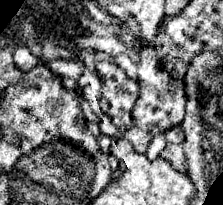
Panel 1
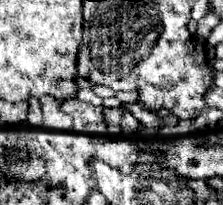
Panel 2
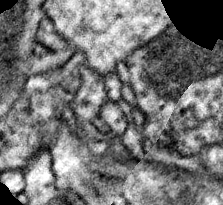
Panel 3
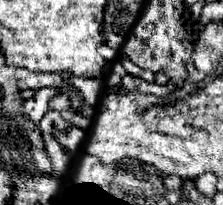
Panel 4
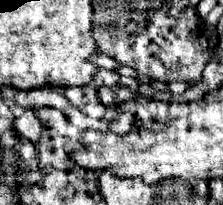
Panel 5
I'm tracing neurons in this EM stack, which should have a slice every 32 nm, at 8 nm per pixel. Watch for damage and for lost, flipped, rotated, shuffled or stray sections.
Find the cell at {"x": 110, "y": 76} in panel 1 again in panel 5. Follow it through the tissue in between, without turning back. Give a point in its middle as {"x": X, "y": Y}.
{"x": 85, "y": 98}

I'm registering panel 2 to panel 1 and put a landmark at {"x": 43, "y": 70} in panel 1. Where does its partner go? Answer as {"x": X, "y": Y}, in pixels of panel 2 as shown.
{"x": 192, "y": 116}

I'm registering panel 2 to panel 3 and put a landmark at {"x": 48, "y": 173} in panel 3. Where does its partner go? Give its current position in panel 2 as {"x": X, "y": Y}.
{"x": 111, "y": 172}

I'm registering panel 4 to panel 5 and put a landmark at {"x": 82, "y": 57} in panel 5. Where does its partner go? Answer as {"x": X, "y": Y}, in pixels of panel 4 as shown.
{"x": 96, "y": 49}

